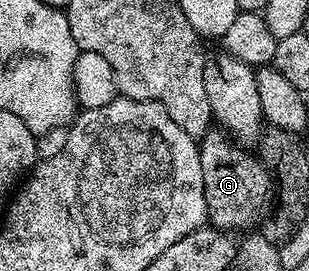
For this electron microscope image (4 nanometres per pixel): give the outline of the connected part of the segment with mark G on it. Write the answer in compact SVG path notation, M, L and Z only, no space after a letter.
M209 129L203 139L198 143L200 160L202 161L202 189L206 197L206 209L208 210L207 222L220 231L237 233L236 231L248 231L257 226L268 214L274 203L274 180L267 167L260 162L255 154L252 155L247 146L241 145L231 138L223 129Z

